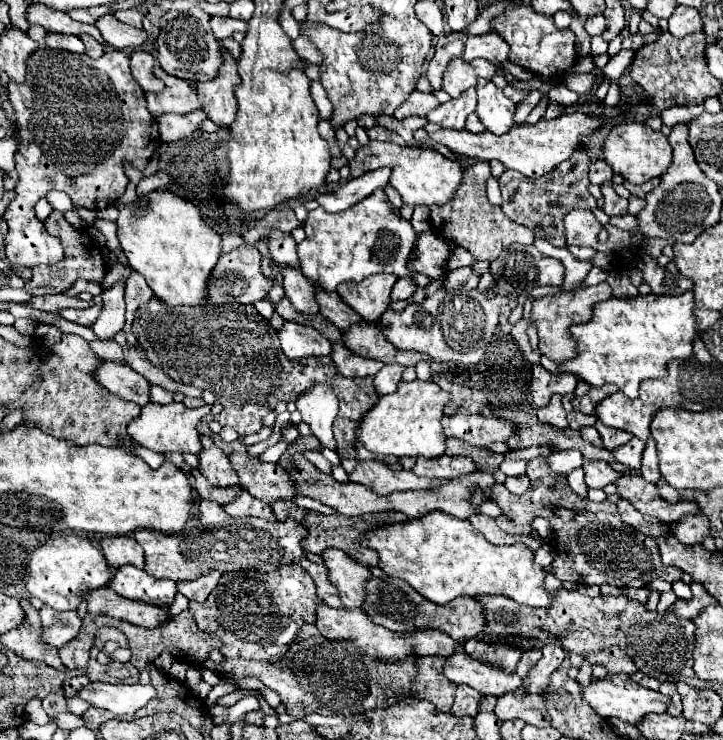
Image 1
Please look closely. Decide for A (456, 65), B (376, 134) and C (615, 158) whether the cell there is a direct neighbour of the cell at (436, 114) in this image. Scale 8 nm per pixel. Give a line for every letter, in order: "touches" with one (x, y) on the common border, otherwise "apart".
A: touches (463, 91)
B: apart
C: apart

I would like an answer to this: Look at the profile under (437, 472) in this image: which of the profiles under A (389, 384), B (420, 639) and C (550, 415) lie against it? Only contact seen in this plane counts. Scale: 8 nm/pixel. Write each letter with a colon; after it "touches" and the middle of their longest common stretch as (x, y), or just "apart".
A: apart
B: apart
C: apart

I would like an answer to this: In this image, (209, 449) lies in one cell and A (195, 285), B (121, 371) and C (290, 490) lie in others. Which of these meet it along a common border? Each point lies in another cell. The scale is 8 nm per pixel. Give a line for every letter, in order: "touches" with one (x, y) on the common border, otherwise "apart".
A: apart
B: apart
C: touches (227, 458)

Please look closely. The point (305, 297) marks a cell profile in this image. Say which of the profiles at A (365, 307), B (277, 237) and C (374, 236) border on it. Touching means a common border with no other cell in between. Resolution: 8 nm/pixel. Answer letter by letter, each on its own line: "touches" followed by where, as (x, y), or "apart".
A: apart
B: touches (290, 267)
C: touches (304, 275)

